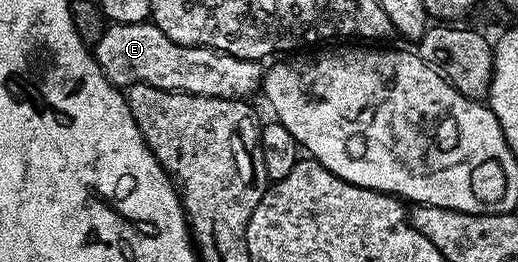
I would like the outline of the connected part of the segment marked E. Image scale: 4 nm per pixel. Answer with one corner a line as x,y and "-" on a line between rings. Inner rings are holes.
151,21
107,26
100,42
94,45
93,55
105,77
121,89
136,83
148,83
163,91
186,91
192,95
218,96
220,99
249,98
248,95
261,88
264,72
263,66
257,60
234,58
210,47
178,45

